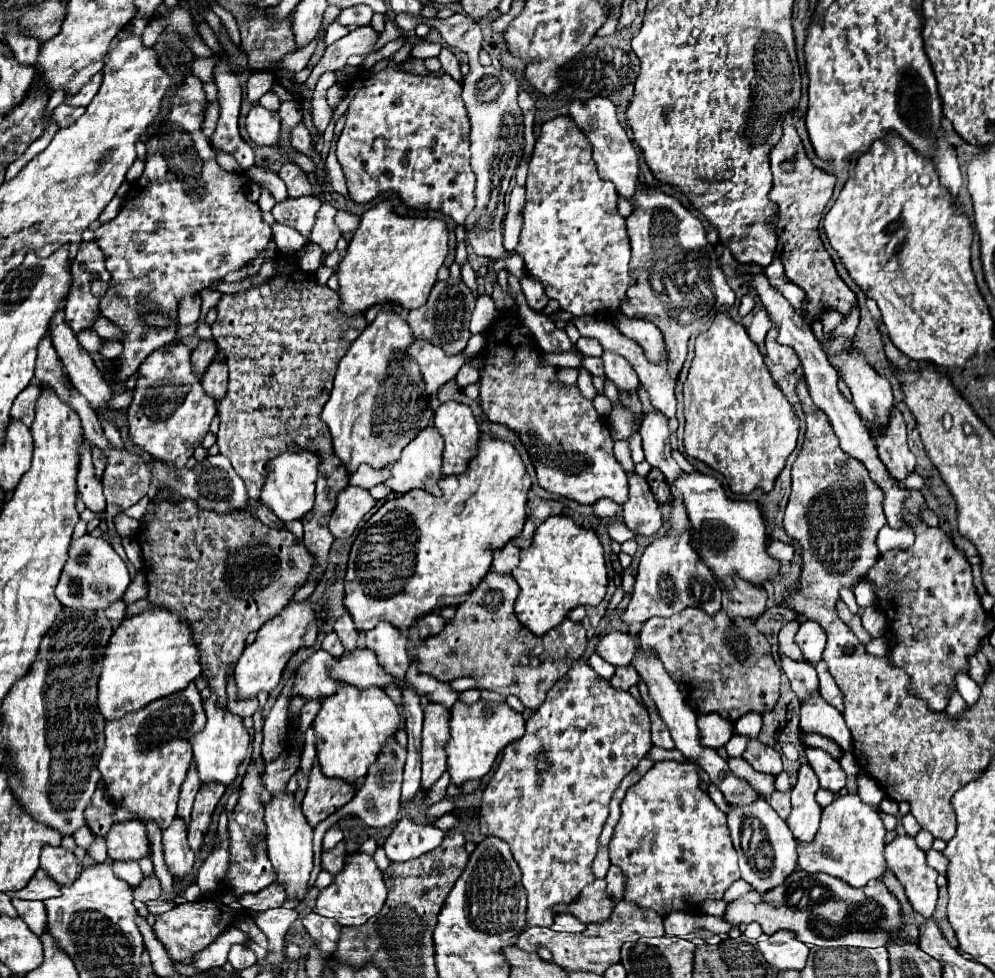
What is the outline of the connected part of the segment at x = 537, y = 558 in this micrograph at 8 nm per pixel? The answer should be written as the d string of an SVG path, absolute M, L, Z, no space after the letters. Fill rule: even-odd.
M561 515L549 517L537 527L533 545L521 551L521 563L511 575L521 587L515 601L515 615L533 635L545 635L579 605L599 605L607 591L607 569L597 535Z

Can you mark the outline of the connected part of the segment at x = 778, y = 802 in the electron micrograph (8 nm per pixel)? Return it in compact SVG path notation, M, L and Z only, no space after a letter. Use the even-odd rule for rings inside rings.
M775 791L767 801L769 801L769 805L771 805L783 819L789 817L789 813L791 813L791 795L789 795L789 793L779 793L779 791Z

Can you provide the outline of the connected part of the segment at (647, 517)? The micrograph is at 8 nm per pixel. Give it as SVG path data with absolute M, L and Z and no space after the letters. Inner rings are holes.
M629 475L629 501L623 505L623 519L635 535L655 537L661 533L665 517L647 481L639 475Z

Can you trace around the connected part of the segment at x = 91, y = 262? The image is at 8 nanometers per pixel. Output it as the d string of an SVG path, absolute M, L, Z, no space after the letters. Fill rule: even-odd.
M81 241L79 253L77 253L75 261L71 263L71 275L73 275L73 281L71 281L69 295L65 299L65 303L67 303L65 321L75 333L79 333L83 329L93 327L95 317L99 313L99 299L105 295L107 283L109 283L109 271L105 269L105 257L95 241Z

